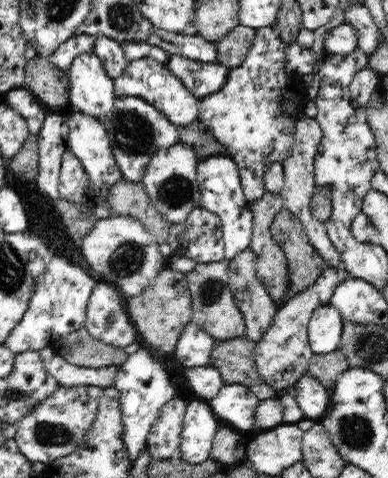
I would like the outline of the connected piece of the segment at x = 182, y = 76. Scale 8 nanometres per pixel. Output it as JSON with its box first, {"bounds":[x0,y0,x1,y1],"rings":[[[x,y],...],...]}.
{"bounds":[164,54,229,98],"rings":[[[172,54],[164,65],[199,98],[207,96],[212,91],[218,91],[224,85],[229,71],[217,63],[198,63],[175,54]]]}

